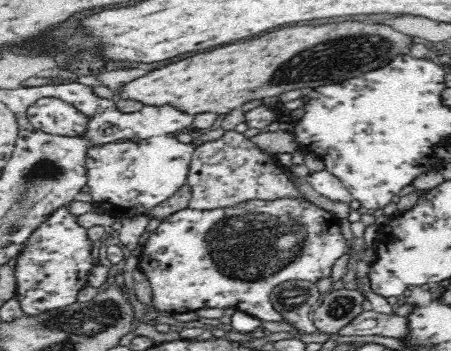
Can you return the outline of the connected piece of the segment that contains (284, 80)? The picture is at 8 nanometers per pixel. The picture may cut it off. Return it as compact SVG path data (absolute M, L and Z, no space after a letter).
M347 21L347 23L333 23L333 25L305 25L305 27L287 27L279 31L271 31L267 35L261 35L257 39L251 39L247 43L231 43L225 47L219 47L209 53L199 53L189 59L183 59L179 63L171 63L163 69L150 71L143 77L138 77L129 83L120 85L116 91L118 99L123 101L139 101L143 105L161 107L168 105L181 113L195 116L199 113L211 112L217 116L225 115L241 108L249 101L265 99L265 97L278 97L293 91L293 89L315 89L323 85L341 83L351 77L359 77L367 71L375 71L385 67L395 55L403 53L403 49L411 43L411 37L395 33L389 27L381 25L365 25L359 21Z

